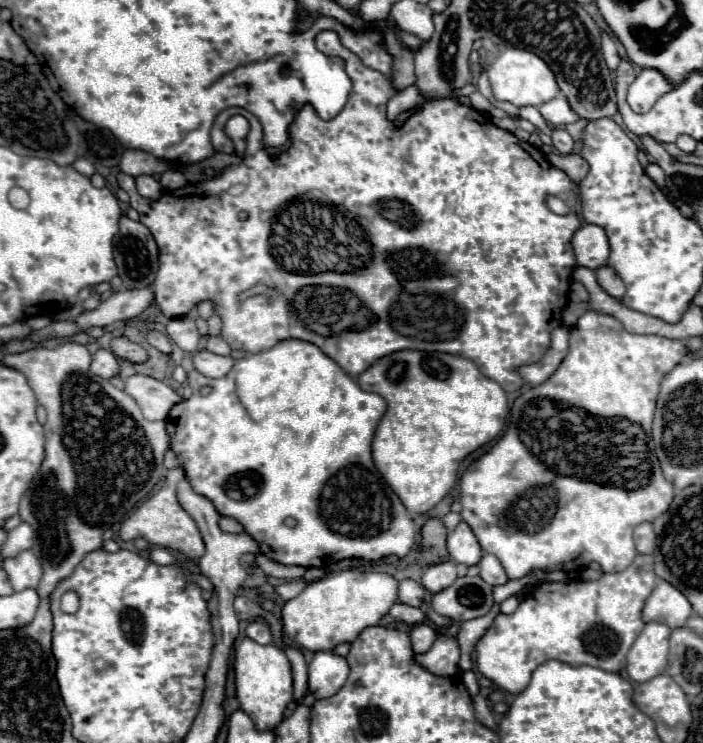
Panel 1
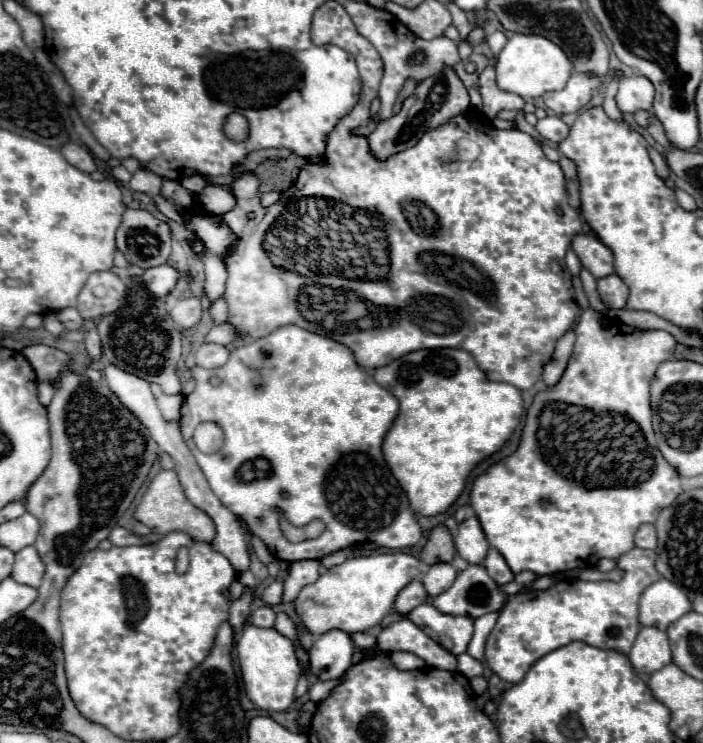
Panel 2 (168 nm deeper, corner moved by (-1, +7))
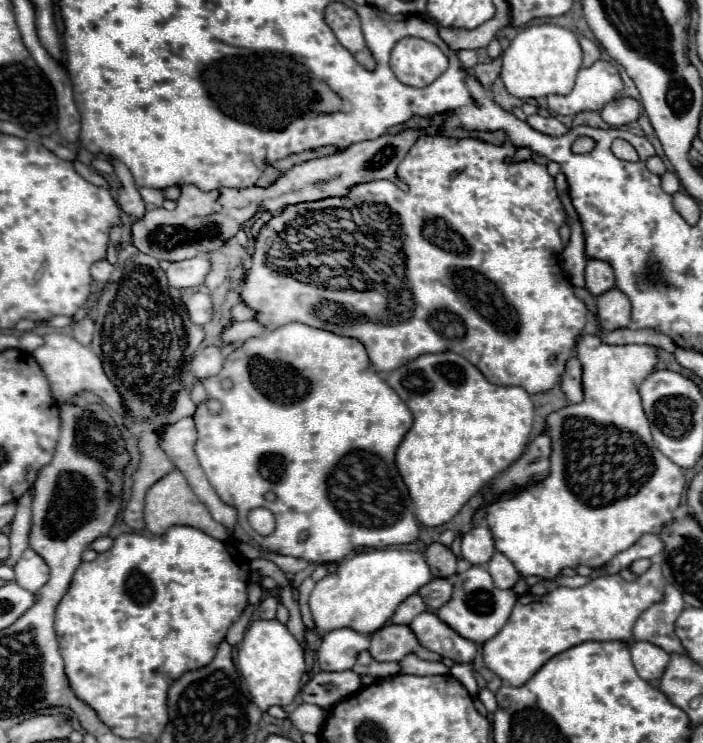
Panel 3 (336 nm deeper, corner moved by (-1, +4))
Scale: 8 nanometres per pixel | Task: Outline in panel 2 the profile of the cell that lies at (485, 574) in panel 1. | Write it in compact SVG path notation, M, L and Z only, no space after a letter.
M490 548L488 550L488 556L484 560L484 568L488 570L488 574L498 582L498 584L508 584L514 580L514 574L512 570L508 568L504 556L496 550L496 548Z

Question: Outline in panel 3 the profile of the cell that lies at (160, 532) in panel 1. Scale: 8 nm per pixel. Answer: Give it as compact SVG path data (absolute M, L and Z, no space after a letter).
M172 471L172 473L164 475L162 479L158 479L148 489L146 507L144 507L144 521L146 521L146 529L152 535L164 535L174 525L188 525L188 527L196 527L196 529L208 533L210 537L214 537L218 541L228 541L226 529L212 519L212 515L208 513L206 505L198 501L198 497L192 493L186 477L180 471Z

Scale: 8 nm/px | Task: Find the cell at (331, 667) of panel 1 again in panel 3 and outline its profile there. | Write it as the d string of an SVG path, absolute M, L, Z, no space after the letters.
M336 629L322 637L316 651L322 671L352 669L360 651L368 649L368 635L352 633L352 629Z

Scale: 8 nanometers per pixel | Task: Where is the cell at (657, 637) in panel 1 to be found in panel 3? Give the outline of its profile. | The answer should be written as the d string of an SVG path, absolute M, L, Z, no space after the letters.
M634 641L630 645L630 655L632 655L632 663L638 675L646 681L660 679L670 661L670 653L666 653L664 649L648 641Z

